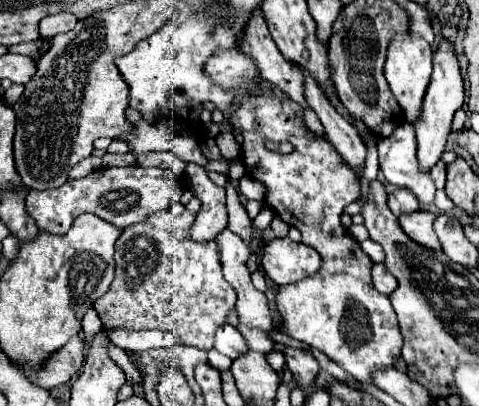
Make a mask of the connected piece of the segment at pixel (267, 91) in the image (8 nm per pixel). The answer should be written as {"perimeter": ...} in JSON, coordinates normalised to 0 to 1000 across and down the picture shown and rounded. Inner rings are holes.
{"perimeter":[[[495,118],[449,123],[432,148],[428,187],[470,222],[499,222],[495,241],[503,246],[478,281],[478,305],[507,330],[503,399],[516,414],[511,424],[557,463],[553,502],[603,557],[616,557],[633,581],[628,596],[653,606],[674,640],[670,660],[645,685],[582,709],[578,759],[591,778],[587,818],[670,862],[741,936],[775,941],[775,911],[783,901],[816,901],[833,882],[833,852],[841,842],[812,734],[775,704],[779,640],[712,557],[720,507],[749,488],[749,438],[716,404],[716,389],[678,335],[637,310],[633,266],[620,251],[566,202],[541,197],[532,148],[511,128]],[[532,207],[549,217],[541,232],[524,222]],[[553,345],[574,355],[608,350],[616,369],[608,379],[582,379],[562,369]]]}

